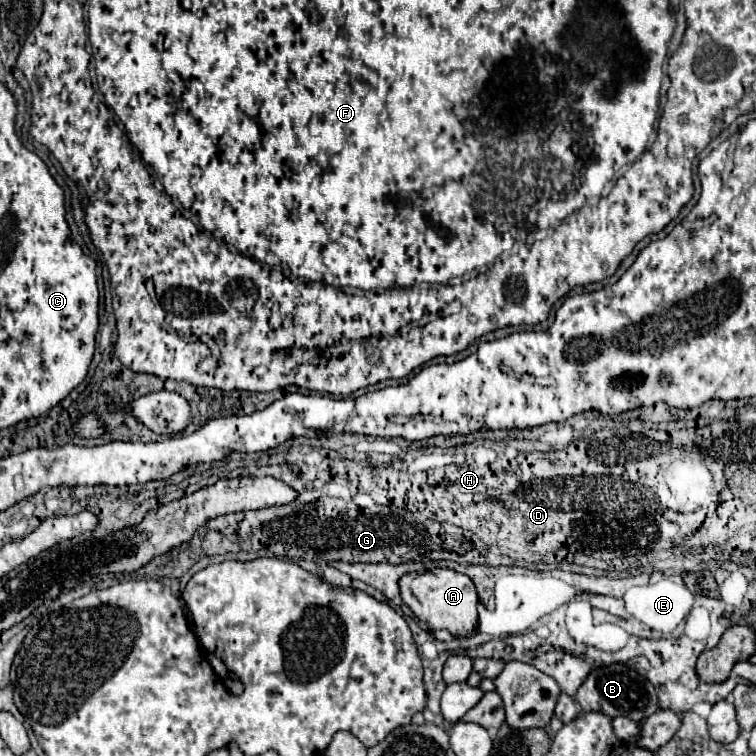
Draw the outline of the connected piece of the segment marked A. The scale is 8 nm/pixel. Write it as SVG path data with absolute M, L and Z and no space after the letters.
M435 568L427 572L411 572L399 580L401 598L413 610L413 614L427 622L431 630L449 630L453 636L465 636L477 624L477 592L465 574L459 574L449 568Z

